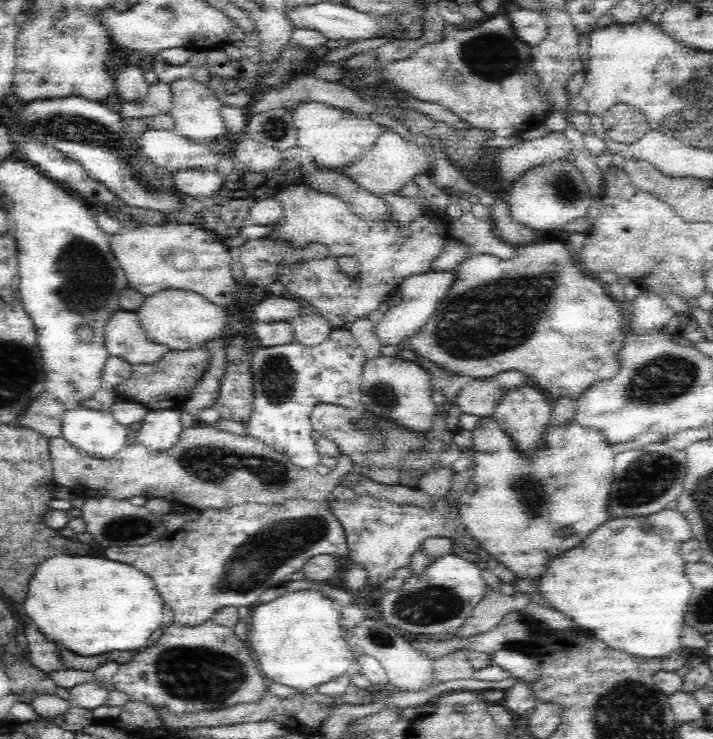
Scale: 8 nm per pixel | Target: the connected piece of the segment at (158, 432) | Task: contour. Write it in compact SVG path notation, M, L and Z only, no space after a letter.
M149 410L134 438L136 443L150 450L165 451L178 442L182 429L180 410Z

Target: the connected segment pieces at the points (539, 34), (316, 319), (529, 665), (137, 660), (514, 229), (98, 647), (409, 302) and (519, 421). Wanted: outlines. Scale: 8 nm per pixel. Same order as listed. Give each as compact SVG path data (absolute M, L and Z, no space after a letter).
M519 9L508 15L512 27L518 35L518 39L536 48L545 38L548 23L546 17L538 11Z
M302 314L288 321L294 331L294 342L304 346L322 344L334 330L329 322L318 314Z
M504 648L493 652L492 663L509 672L513 678L533 683L539 677L539 664L529 654L517 648Z
M213 619L197 625L178 625L173 621L163 630L152 648L134 654L128 664L120 662L120 670L117 670L109 682L114 684L116 690L126 694L130 701L142 701L152 708L164 707L176 715L255 703L267 692L268 685L248 643L238 639L234 629L220 626Z
M503 195L495 197L495 204L489 209L489 216L492 218L494 231L498 238L514 246L529 245L534 242L538 231L527 228L526 226L512 220L509 215L509 209L506 207L507 202Z
M58 555L47 558L37 566L29 582L25 611L42 632L68 646L82 656L94 656L114 650L134 650L147 644L148 638L159 632L162 621L162 598L154 582L134 566L91 555Z
M428 271L424 274L414 274L406 278L399 286L401 300L397 305L384 308L381 320L374 324L374 333L382 341L382 346L390 344L405 347L408 338L420 330L421 326L434 314L440 300L448 294L450 286L454 284L456 271Z
M530 381L524 382L519 388L504 389L503 397L493 412L493 417L514 439L514 445L527 456L532 458L538 445L541 445L541 438L545 433L548 423L551 421L552 405L548 396L536 384Z

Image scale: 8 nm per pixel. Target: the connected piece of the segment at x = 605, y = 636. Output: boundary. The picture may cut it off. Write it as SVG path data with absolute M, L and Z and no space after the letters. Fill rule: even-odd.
M676 507L648 516L609 519L578 546L548 561L544 574L537 578L538 591L556 611L573 620L576 628L588 631L610 648L642 658L668 656L681 647L683 620L692 596L680 557L682 544L691 539L690 524ZM645 523L652 524L652 532L642 531Z

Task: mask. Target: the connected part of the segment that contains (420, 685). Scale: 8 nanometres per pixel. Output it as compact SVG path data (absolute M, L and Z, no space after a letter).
M366 617L366 620L362 619L362 622L360 621L351 629L342 628L341 631L351 648L373 656L381 662L389 678L390 686L396 687L400 691L418 692L435 685L435 682L431 680L434 672L434 660L414 649L410 645L410 640L405 638L404 633L396 627L384 624L382 620L376 620L376 618Z

